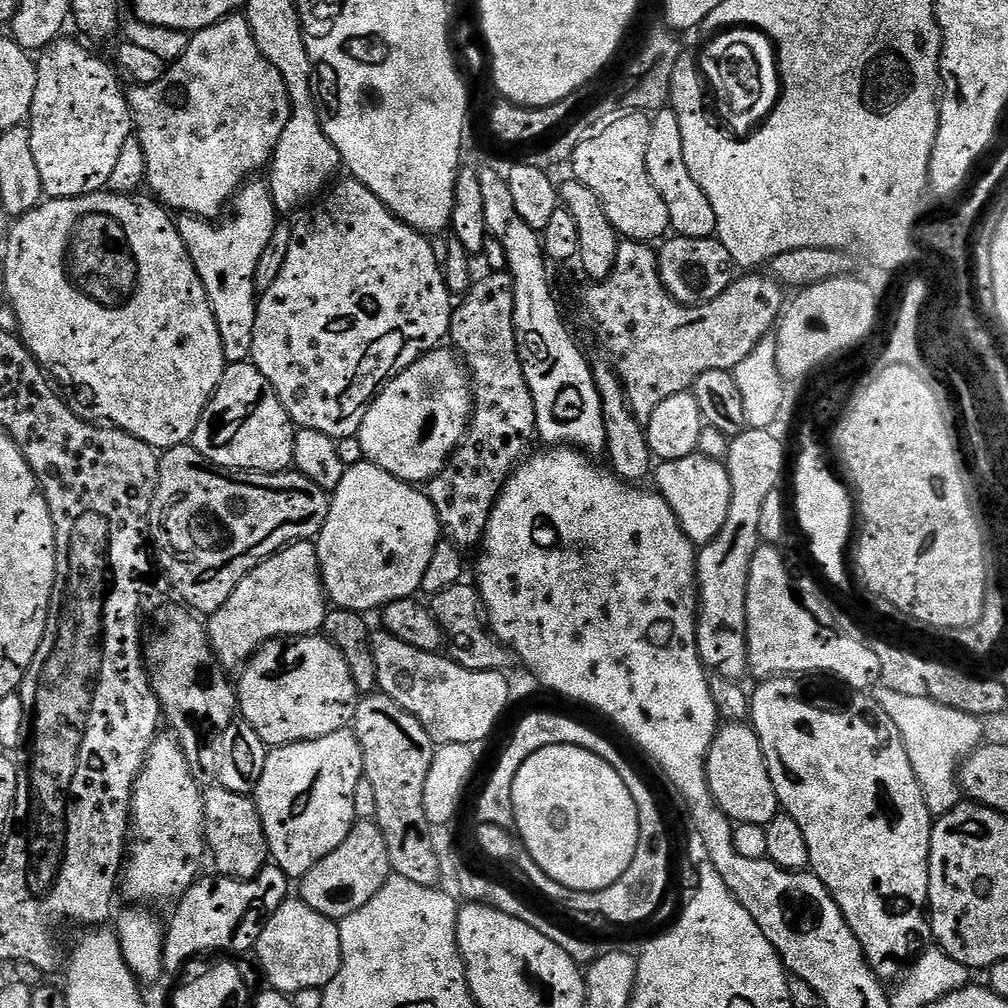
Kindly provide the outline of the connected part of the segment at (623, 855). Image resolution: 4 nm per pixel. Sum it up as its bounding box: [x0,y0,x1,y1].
[512,744,639,890]

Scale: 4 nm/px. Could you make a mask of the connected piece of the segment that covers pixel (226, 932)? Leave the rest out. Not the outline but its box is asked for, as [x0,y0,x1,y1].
[164,866,289,973]

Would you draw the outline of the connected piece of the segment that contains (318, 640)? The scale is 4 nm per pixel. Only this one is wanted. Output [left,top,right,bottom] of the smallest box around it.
[234,634,358,746]

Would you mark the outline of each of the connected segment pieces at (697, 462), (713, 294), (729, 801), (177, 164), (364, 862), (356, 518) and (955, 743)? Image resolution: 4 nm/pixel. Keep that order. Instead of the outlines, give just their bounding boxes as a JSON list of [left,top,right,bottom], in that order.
[[654,454,730,546],[658,235,734,306],[708,723,780,825],[128,14,292,218],[298,820,393,922],[314,463,442,614],[870,686,984,818]]

